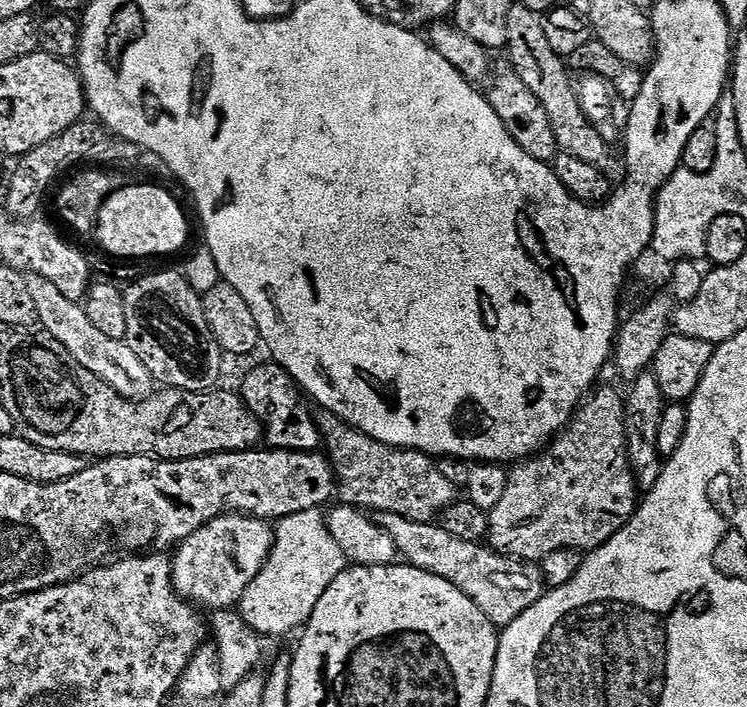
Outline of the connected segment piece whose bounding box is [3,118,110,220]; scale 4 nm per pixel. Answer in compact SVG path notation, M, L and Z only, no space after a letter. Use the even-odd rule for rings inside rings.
M81 119L80 123L62 130L58 138L50 138L50 142L42 142L34 150L15 161L16 169L8 180L8 197L5 198L3 207L13 220L30 220L37 215L36 212L44 204L44 195L48 187L56 180L60 168L68 168L71 164L80 164L83 160L96 160L108 152L110 133L103 124L93 122L91 119Z

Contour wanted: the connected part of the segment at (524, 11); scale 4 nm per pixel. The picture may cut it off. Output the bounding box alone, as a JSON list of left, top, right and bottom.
[507,2,608,165]

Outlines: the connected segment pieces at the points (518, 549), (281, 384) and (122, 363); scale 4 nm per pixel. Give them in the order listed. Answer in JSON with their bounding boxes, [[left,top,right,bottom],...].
[[486,387,638,562],[238,362,322,452],[27,274,154,401]]

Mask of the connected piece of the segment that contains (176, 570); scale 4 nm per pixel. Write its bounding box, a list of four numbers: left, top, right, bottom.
[172,514,274,610]

